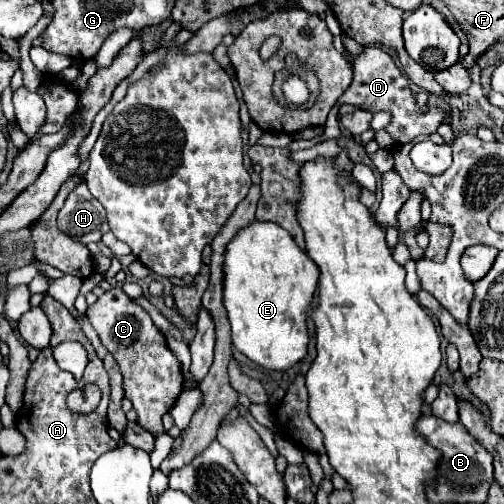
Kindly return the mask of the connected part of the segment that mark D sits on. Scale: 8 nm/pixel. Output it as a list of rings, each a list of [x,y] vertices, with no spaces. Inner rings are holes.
[[[366,47],[364,53],[360,57],[352,57],[354,59],[354,81],[352,85],[346,89],[344,97],[340,103],[350,103],[368,111],[390,111],[392,113],[392,123],[386,127],[386,131],[400,143],[410,143],[412,139],[420,137],[420,135],[432,135],[436,133],[438,125],[442,123],[442,119],[446,117],[444,109],[426,109],[420,111],[412,93],[410,93],[410,79],[404,71],[398,69],[398,65],[394,63],[394,59],[378,49],[378,47]]]

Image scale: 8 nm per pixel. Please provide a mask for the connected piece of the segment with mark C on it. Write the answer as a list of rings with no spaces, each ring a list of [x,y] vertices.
[[[112,287],[102,297],[98,297],[98,301],[88,307],[86,315],[92,327],[96,329],[102,345],[114,355],[120,365],[126,397],[132,401],[134,411],[138,413],[136,423],[152,437],[160,435],[164,431],[162,415],[174,407],[184,383],[180,363],[168,349],[164,335],[152,323],[150,315],[136,303],[132,303],[132,299],[122,291],[122,287]]]

